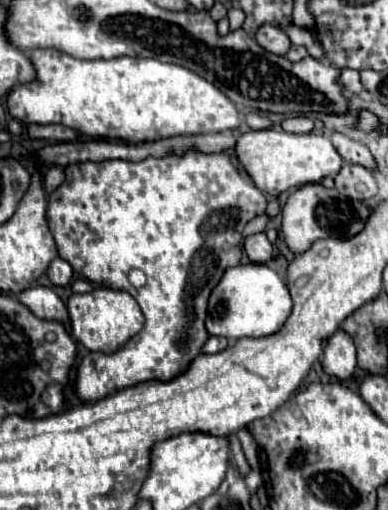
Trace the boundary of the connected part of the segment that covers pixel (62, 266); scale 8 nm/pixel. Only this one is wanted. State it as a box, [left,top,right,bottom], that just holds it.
[48,257,72,285]

